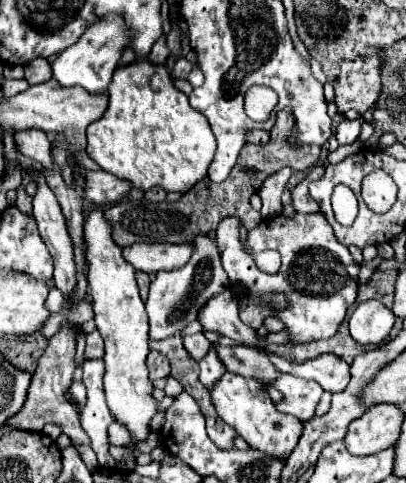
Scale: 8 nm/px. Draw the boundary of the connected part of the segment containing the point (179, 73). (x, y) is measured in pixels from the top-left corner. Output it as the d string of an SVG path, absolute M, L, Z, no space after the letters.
M178 57L176 63L174 63L174 67L172 67L172 71L170 71L170 75L172 75L174 79L186 79L188 73L192 71L192 67L194 67L194 65L192 65L188 59Z

